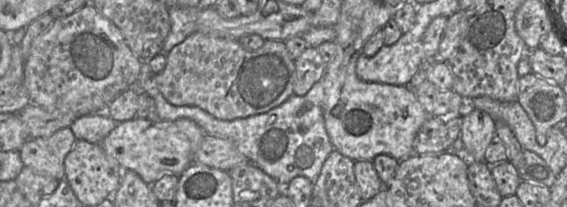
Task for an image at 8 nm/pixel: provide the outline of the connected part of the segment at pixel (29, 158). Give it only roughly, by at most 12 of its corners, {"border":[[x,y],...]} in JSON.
{"border":[[69,127],[29,139],[24,167],[61,181],[76,140]]}

